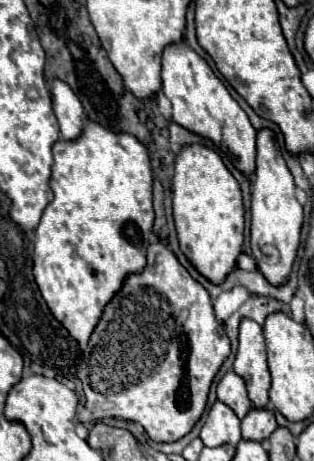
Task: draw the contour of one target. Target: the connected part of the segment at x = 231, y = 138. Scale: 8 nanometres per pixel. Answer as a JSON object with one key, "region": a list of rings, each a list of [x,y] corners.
{"region":[[[184,42],[168,46],[162,54],[162,92],[172,102],[172,120],[176,124],[202,138],[208,138],[214,146],[224,146],[232,154],[234,166],[252,180],[256,168],[256,130],[246,112],[216,78],[208,62]]]}

